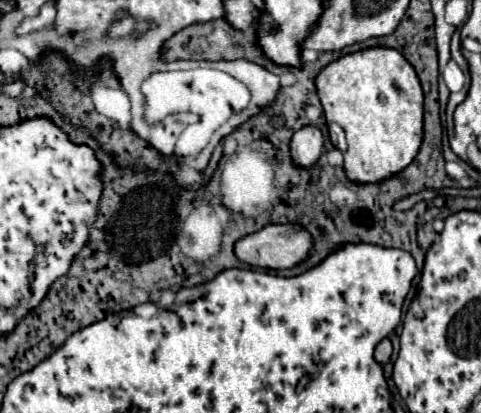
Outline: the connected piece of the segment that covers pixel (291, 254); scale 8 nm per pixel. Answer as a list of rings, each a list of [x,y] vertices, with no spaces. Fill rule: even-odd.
[[[270,224],[270,226],[264,226],[262,230],[258,230],[254,234],[248,234],[244,238],[240,238],[234,244],[234,254],[236,254],[238,260],[242,260],[250,266],[274,268],[276,270],[276,268],[292,268],[298,262],[306,260],[310,248],[312,248],[312,238],[304,228],[294,226],[294,224],[286,224],[286,226]]]

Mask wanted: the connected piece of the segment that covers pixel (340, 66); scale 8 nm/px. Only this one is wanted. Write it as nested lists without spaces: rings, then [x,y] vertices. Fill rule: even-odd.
[[[366,48],[362,52],[346,54],[328,64],[316,76],[318,96],[328,122],[338,122],[346,134],[348,150],[344,154],[344,170],[352,182],[376,182],[404,170],[420,150],[422,140],[422,120],[424,120],[424,96],[420,80],[412,64],[394,48]]]

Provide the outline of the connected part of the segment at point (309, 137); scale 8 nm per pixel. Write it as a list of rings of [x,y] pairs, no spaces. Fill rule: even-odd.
[[[304,126],[292,136],[292,142],[290,142],[292,160],[294,160],[294,164],[298,164],[302,168],[314,166],[322,154],[322,150],[324,150],[322,132],[316,126]]]

